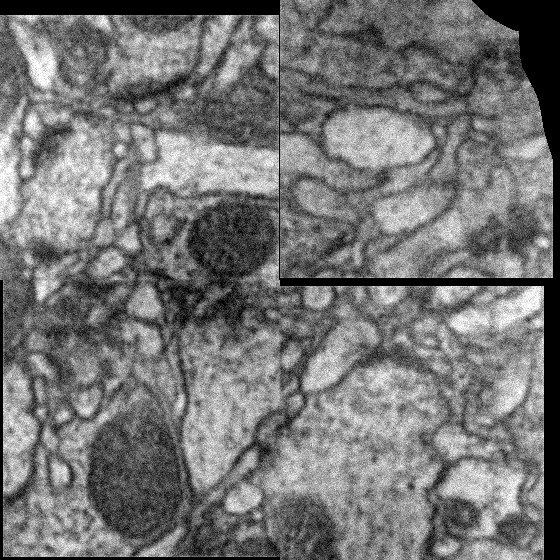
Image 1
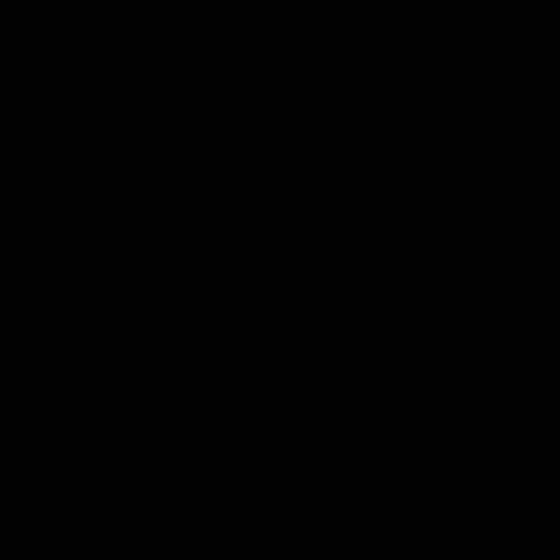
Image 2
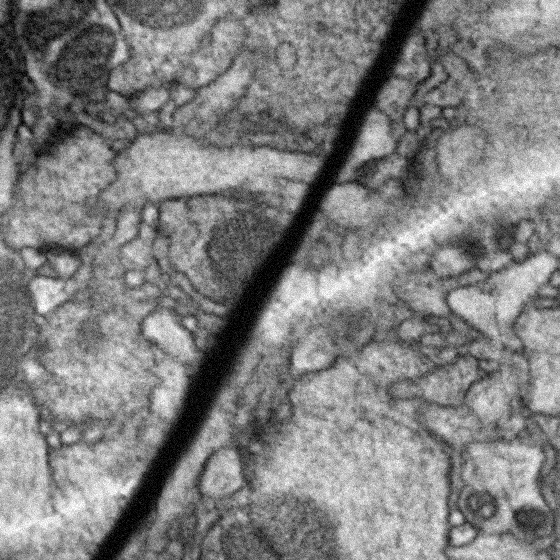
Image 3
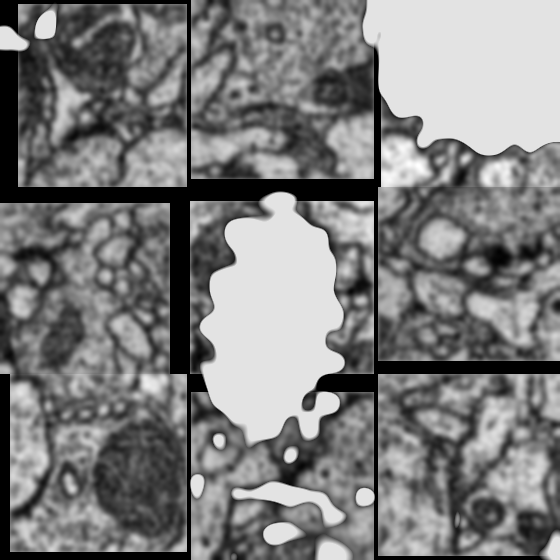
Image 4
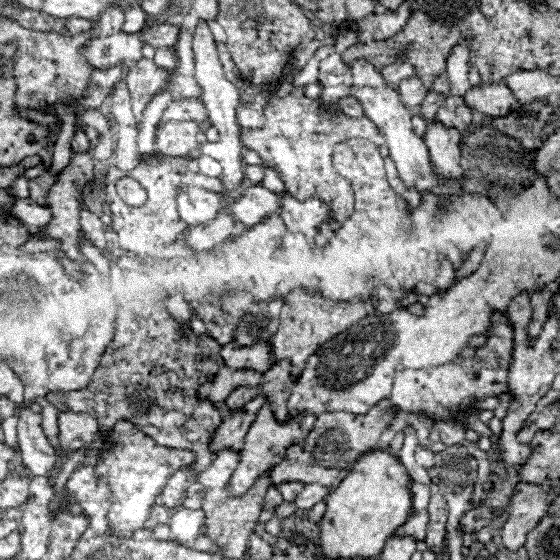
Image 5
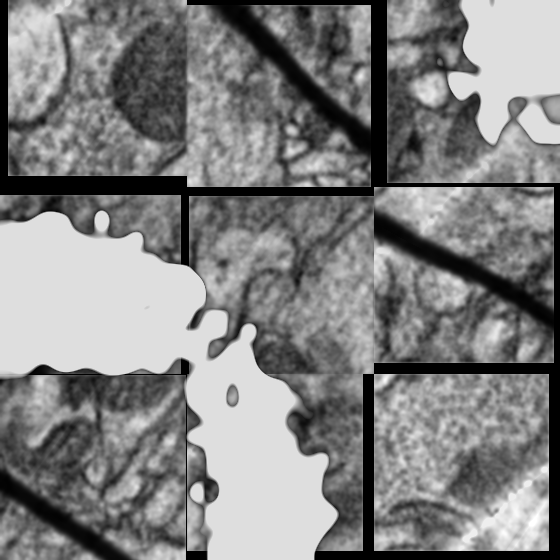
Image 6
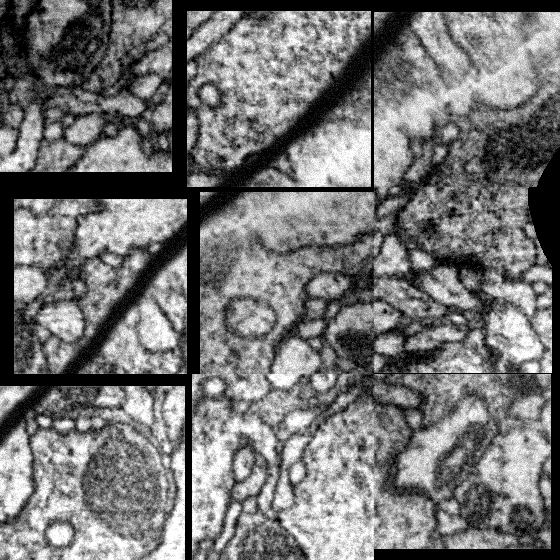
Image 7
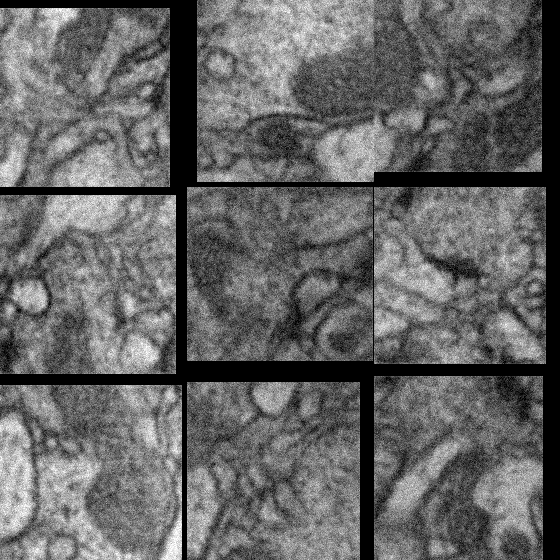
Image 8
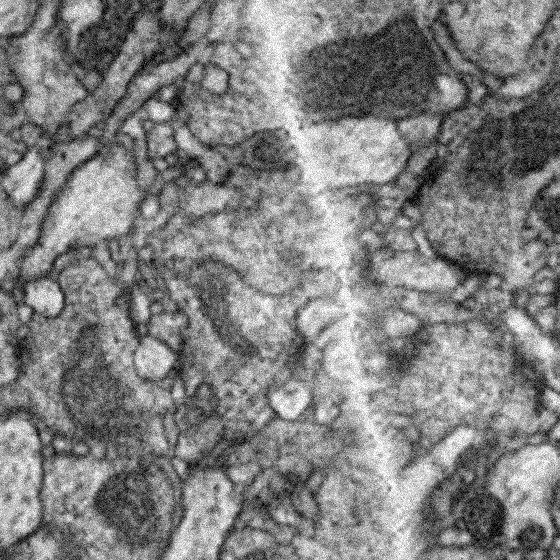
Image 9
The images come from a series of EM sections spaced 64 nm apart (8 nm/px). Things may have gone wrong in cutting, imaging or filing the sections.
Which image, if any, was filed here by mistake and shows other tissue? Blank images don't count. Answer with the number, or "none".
5

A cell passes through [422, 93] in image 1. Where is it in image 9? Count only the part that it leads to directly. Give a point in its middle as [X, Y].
[422, 131]

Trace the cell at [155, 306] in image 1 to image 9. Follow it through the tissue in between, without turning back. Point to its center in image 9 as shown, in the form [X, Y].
[153, 360]

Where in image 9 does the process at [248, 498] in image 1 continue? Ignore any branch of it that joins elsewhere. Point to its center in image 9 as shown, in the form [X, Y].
[240, 475]

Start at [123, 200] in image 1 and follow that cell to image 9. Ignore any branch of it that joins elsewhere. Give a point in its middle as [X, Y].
[78, 381]

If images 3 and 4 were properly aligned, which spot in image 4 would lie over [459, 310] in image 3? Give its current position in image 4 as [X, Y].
[479, 314]

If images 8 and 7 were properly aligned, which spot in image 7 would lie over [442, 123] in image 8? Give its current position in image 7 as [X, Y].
[452, 131]

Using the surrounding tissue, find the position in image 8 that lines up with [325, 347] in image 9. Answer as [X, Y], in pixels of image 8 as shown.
[318, 325]

